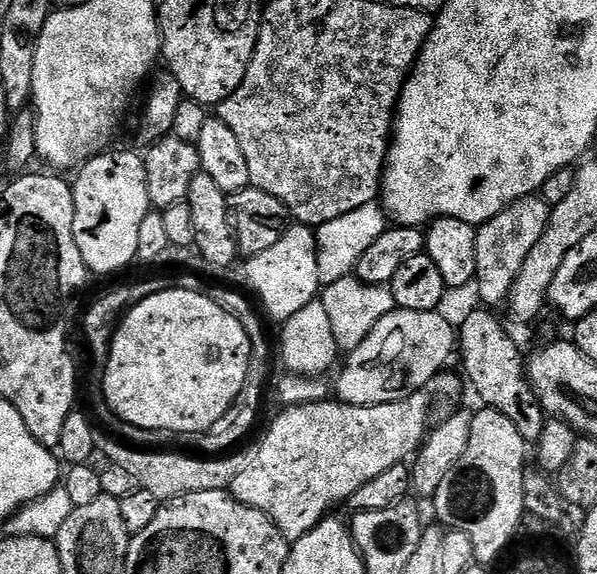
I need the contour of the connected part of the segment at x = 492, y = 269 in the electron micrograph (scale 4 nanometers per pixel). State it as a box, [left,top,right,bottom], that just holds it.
[476,195,551,306]

